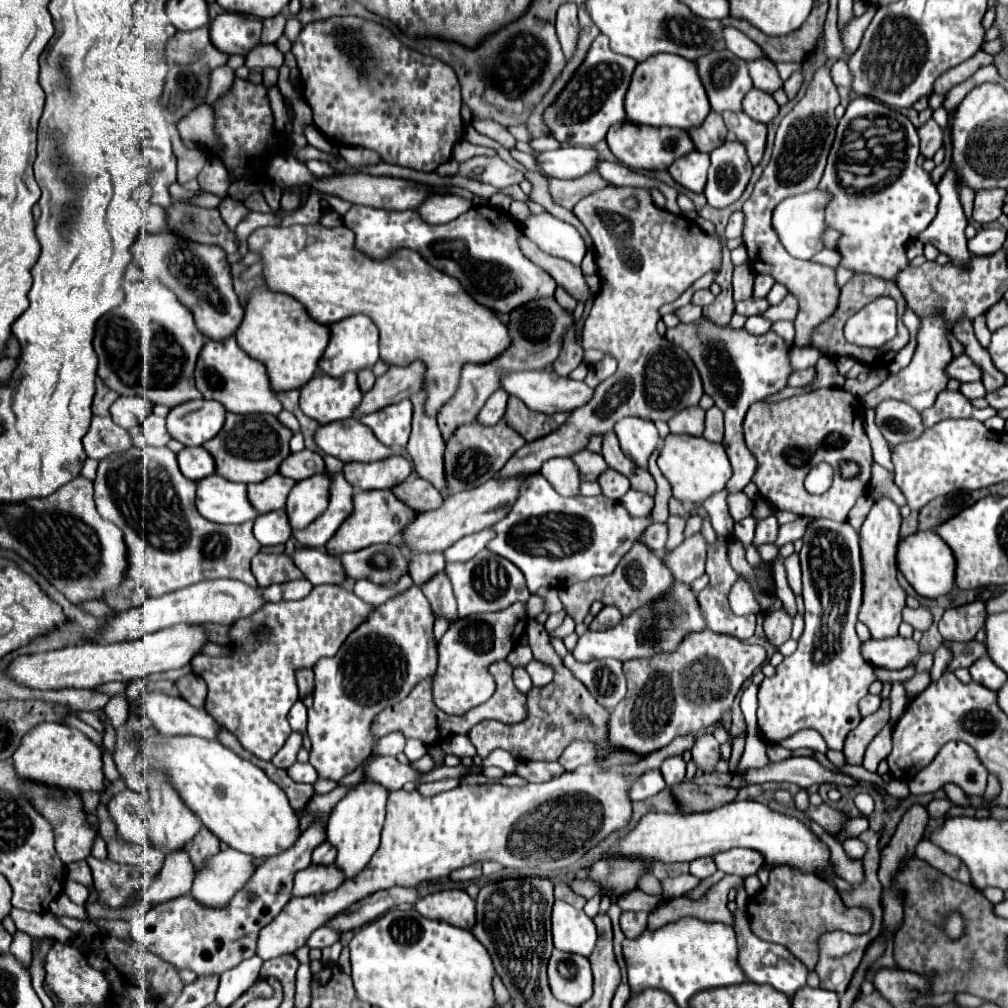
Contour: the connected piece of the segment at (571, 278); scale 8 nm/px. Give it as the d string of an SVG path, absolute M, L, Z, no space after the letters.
M525 235L519 239L519 245L521 245L521 251L535 263L539 265L543 271L547 271L555 281L557 285L561 285L573 299L581 301L583 305L587 301L593 299L591 295L591 289L589 285L585 283L585 277L581 273L581 267L575 267L571 265L569 261L563 261L563 259L557 259L557 257L551 257L547 253L543 253L533 241L529 241Z

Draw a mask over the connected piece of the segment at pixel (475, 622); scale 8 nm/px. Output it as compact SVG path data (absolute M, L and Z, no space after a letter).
M515 603L499 613L473 613L471 617L459 617L449 623L449 629L437 641L437 671L433 673L433 701L451 715L463 715L469 709L481 705L495 693L495 679L489 673L489 665L505 659L509 651L519 643L527 627L527 613L523 603Z

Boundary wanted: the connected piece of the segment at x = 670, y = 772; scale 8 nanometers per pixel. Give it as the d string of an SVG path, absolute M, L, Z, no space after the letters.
M669 757L661 765L661 773L667 785L677 785L685 779L685 761L681 757Z

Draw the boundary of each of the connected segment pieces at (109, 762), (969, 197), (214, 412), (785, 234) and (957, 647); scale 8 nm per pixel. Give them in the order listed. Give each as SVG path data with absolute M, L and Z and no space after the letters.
M106 749L102 753L102 761L105 778L109 783L115 782L119 778L120 774L116 768L111 754Z
M967 187L967 189L961 189L961 191L959 191L959 195L961 195L961 205L963 205L963 211L965 211L965 217L967 217L967 219L971 219L971 211L973 211L973 197L975 197L975 193Z
M195 399L177 405L167 415L167 431L187 447L203 445L213 439L225 423L225 409L219 401Z
M815 189L815 191L803 193L803 195L789 197L775 207L773 227L779 233L779 239L791 257L811 259L815 253L819 253L823 249L821 233L827 229L825 227L825 205L827 205L827 201L829 201L829 195Z
M943 641L943 645L953 653L953 659L951 659L951 663L947 665L945 671L955 671L955 669L961 669L961 667L969 667L979 657L983 657L987 653L985 643L977 643L977 641L969 641L969 643Z

